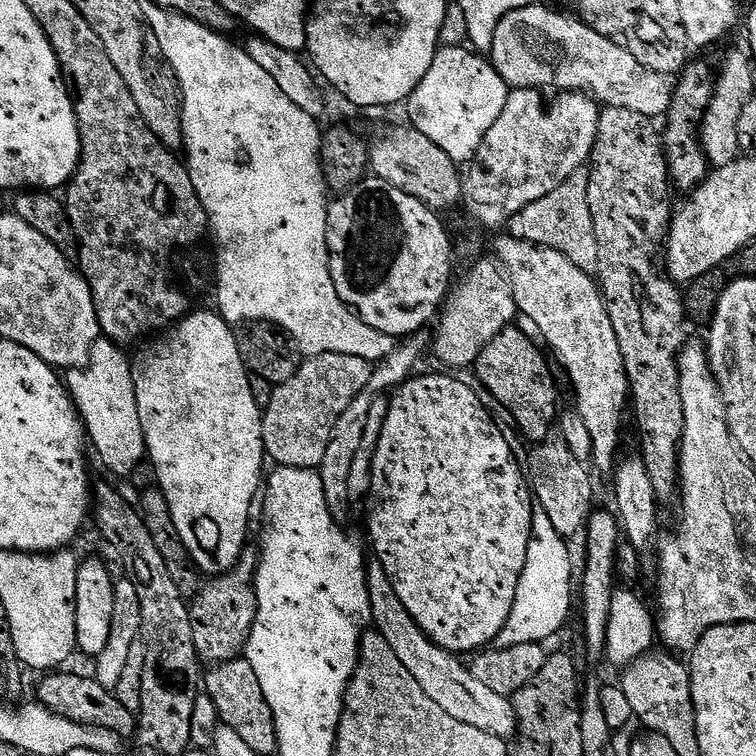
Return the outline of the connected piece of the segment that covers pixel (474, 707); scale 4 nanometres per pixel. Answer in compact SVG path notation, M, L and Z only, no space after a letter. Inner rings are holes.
M372 558L368 560L368 593L370 594L370 606L372 607L371 619L375 627L390 642L390 650L398 654L398 662L406 666L416 674L417 679L427 682L429 687L434 686L432 694L440 700L441 707L458 722L466 722L468 726L478 726L478 730L486 730L505 742L511 741L511 736L517 733L518 721L516 718L515 703L509 697L496 694L489 687L476 681L463 659L457 658L453 653L446 652L426 635L410 618L410 610L402 604L398 594L394 592L394 586L382 566L382 562Z

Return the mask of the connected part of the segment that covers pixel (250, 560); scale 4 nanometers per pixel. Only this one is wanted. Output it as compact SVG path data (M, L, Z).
M245 554L240 557L240 563L230 572L225 572L222 576L209 579L208 585L201 587L195 593L197 600L196 608L194 604L195 620L195 644L201 657L209 656L212 662L221 658L232 658L243 649L248 642L248 629L252 627L252 619L256 617L256 569L257 557Z

